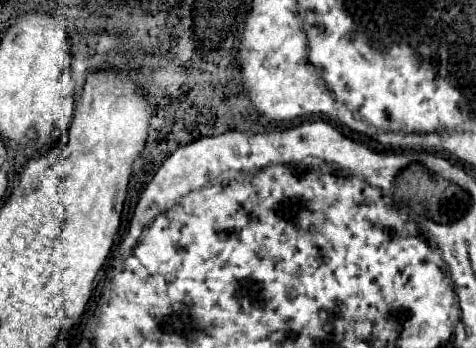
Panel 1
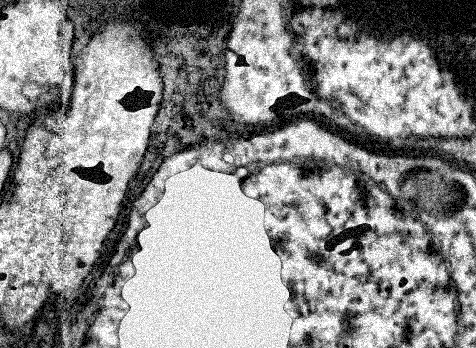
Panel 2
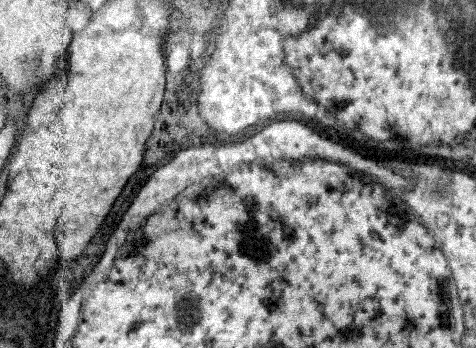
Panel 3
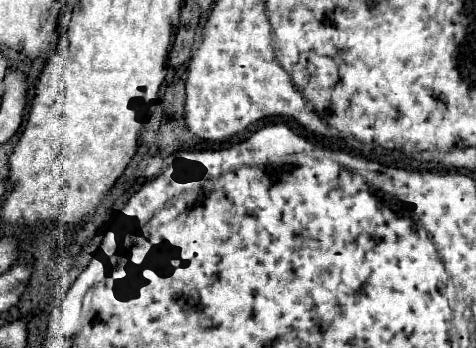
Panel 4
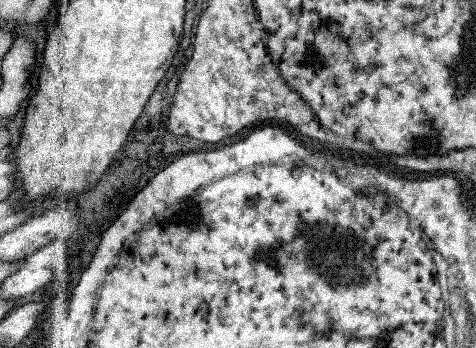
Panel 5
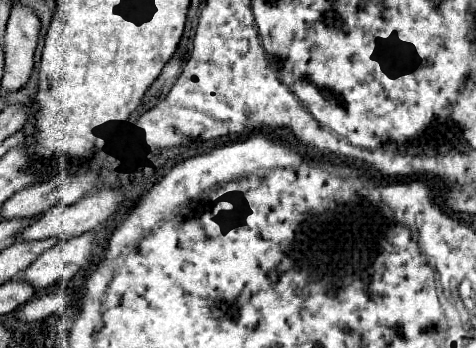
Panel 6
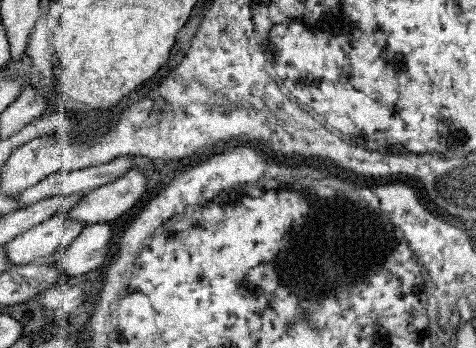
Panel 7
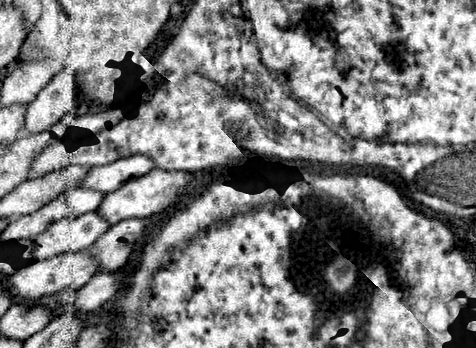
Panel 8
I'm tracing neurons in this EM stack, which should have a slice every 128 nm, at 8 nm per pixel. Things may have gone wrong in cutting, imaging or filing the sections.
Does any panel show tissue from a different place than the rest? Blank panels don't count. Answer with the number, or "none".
none

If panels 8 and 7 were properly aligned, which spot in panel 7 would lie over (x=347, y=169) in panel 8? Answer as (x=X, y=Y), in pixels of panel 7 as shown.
(x=356, y=177)

